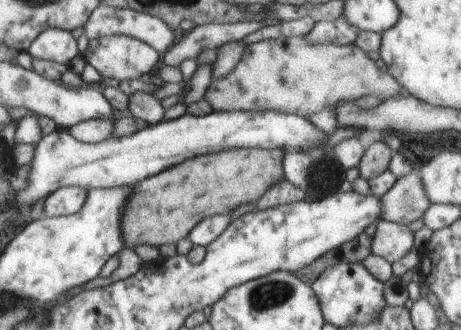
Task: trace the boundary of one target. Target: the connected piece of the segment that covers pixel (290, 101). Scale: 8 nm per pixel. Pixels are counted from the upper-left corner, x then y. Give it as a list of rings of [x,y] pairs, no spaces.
[[[305,36],[279,37],[253,43],[244,49],[238,64],[222,78],[213,80],[203,98],[214,113],[274,111],[303,117],[322,112],[340,102],[373,96],[381,101],[406,95],[403,86],[352,45],[310,45]]]

